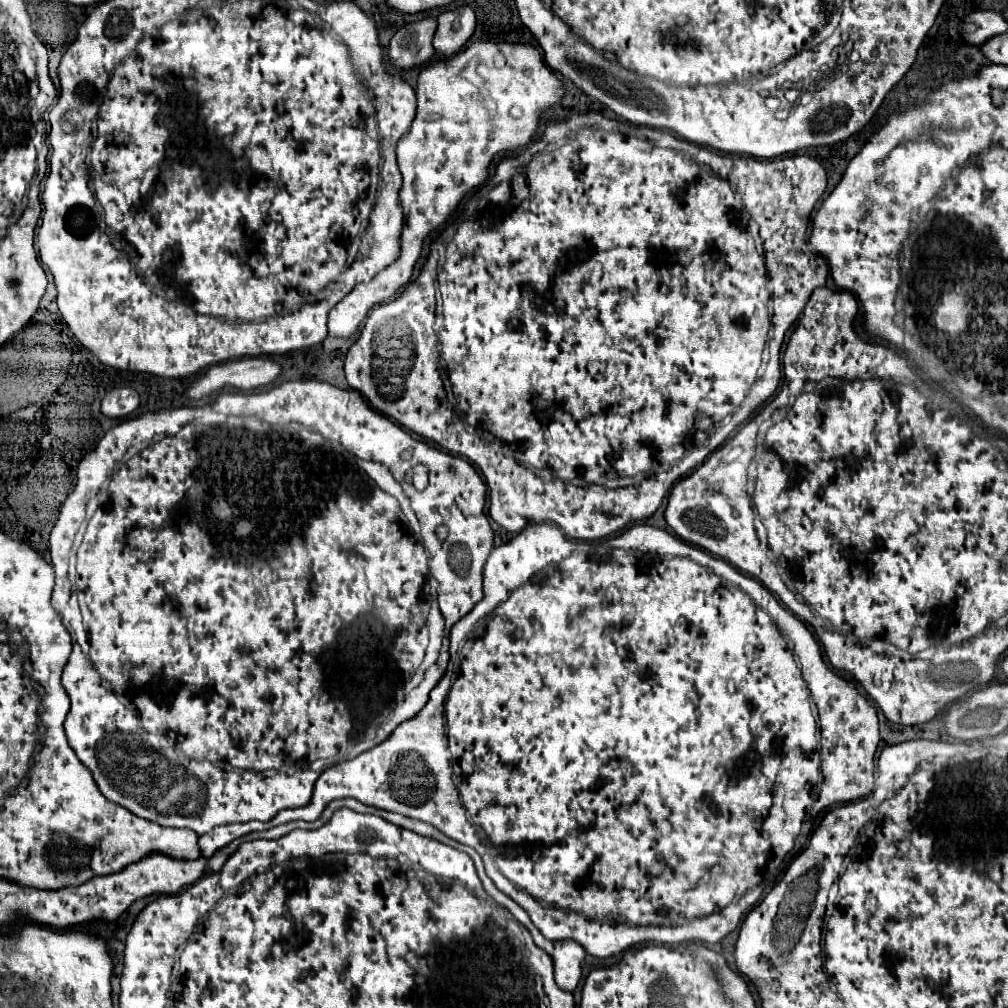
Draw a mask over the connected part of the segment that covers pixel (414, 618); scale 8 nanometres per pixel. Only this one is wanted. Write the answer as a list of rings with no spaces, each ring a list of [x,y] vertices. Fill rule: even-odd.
[[[314,379],[286,381],[270,391],[260,391],[260,393],[221,391],[213,402],[204,405],[160,409],[131,419],[136,421],[138,443],[124,453],[118,465],[116,459],[120,459],[120,455],[116,455],[116,435],[104,435],[98,441],[98,445],[82,457],[76,469],[76,477],[78,477],[76,487],[60,507],[58,521],[50,533],[50,555],[56,573],[52,605],[60,613],[62,622],[70,632],[72,642],[70,659],[62,673],[62,685],[72,701],[72,707],[64,723],[68,743],[78,755],[78,759],[90,769],[100,793],[108,801],[122,805],[134,815],[144,817],[162,827],[184,827],[196,831],[198,835],[204,835],[218,825],[244,823],[254,819],[270,821],[282,809],[306,807],[310,803],[314,783],[320,777],[320,773],[306,769],[316,759],[332,759],[336,755],[338,757],[346,755],[348,759],[352,755],[372,749],[374,745],[384,741],[396,729],[398,723],[416,715],[426,705],[428,693],[444,677],[448,665],[448,639],[444,639],[442,643],[438,661],[426,669],[422,683],[416,689],[412,689],[404,697],[404,701],[390,711],[390,715],[380,715],[378,725],[374,721],[360,721],[360,719],[368,719],[360,715],[372,715],[370,719],[374,719],[382,707],[390,705],[392,697],[404,689],[404,683],[414,675],[414,671],[420,667],[424,659],[428,647],[428,625],[426,625],[428,595],[424,591],[428,566],[429,573],[440,583],[438,603],[446,619],[446,631],[450,631],[450,627],[458,619],[462,619],[468,611],[472,611],[472,607],[484,597],[482,569],[494,545],[494,533],[490,529],[488,517],[484,515],[486,485],[466,459],[444,453],[436,447],[428,447],[428,443],[414,439],[400,425],[374,411],[358,391],[338,389],[332,387],[330,383]],[[416,465],[424,465],[428,469],[428,485],[422,491],[418,491],[412,483]],[[212,479],[220,479],[220,485],[206,487],[204,483]],[[212,541],[226,541],[226,547],[230,545],[230,551],[224,553],[222,549],[224,543],[212,543]],[[290,763],[300,765],[302,771],[294,775],[286,775],[286,773],[276,773],[274,777],[262,775],[262,771],[266,769],[280,769]]]

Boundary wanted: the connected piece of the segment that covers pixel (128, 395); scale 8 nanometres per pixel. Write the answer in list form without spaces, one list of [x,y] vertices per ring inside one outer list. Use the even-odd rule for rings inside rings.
[[[116,387],[102,399],[102,413],[108,417],[126,417],[138,407],[138,393],[132,387]]]

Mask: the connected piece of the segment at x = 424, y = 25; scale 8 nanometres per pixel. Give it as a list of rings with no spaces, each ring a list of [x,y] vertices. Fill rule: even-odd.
[[[422,17],[400,27],[390,41],[390,61],[398,67],[412,67],[418,63],[426,63],[434,57],[434,33],[436,33],[436,17]]]

